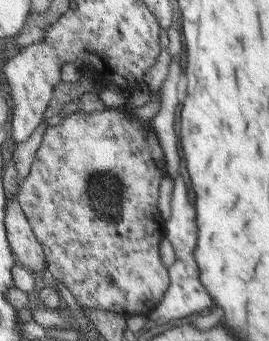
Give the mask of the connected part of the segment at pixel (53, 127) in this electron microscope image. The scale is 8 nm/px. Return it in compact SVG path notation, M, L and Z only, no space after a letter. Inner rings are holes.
M121 107L107 108L105 112L95 113L94 116L83 117L82 114L75 114L49 123L41 147L31 165L31 172L17 193L17 199L31 222L38 240L43 244L48 263L48 276L52 277L51 280L63 283L83 308L113 311L124 317L137 314L146 316L155 311L166 293L170 291L170 270L165 269L163 265L163 237L167 238L168 220L163 220L163 213L159 212L159 189L163 189L163 177L166 175L165 155L163 145L159 145L159 133L155 133L155 129L149 124L129 119Z

